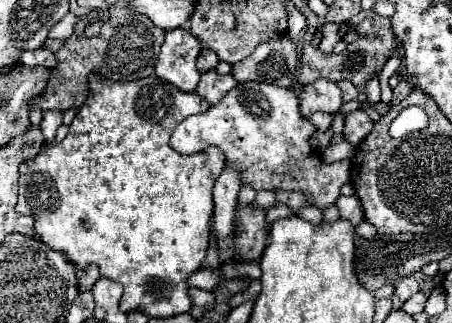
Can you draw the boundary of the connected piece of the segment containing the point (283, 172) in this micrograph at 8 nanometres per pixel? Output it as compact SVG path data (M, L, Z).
M244 82L244 84L238 84L236 88L232 88L218 104L210 106L204 114L194 114L194 116L188 116L186 120L182 120L182 122L174 128L174 132L172 132L170 146L172 146L176 152L180 152L180 154L194 154L194 152L206 150L208 146L218 146L218 148L226 154L226 160L230 160L230 162L238 164L238 168L242 168L242 182L244 182L244 184L252 184L254 190L302 190L302 192L310 194L314 206L326 208L326 206L330 206L330 204L336 202L336 198L340 196L340 188L350 180L350 160L340 160L340 162L334 162L334 164L324 164L324 162L320 162L320 158L318 158L316 154L310 154L312 148L310 148L308 140L310 140L310 136L312 136L314 130L316 130L316 126L300 114L300 98L298 98L298 94L296 94L294 90L290 90L290 88L280 88L280 86L266 84L266 82Z

